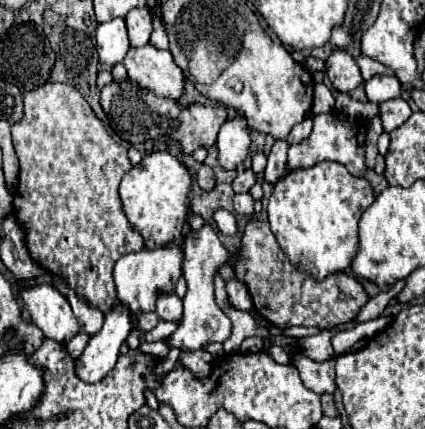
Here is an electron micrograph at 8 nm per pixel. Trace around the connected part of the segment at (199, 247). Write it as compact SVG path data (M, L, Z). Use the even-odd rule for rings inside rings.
M203 224L201 230L191 230L185 236L185 260L183 260L183 276L187 280L187 296L183 298L183 322L179 328L167 338L167 348L187 348L199 350L211 342L225 342L231 336L231 320L215 302L213 280L215 270L227 264L229 254L221 246L215 230L209 224Z

